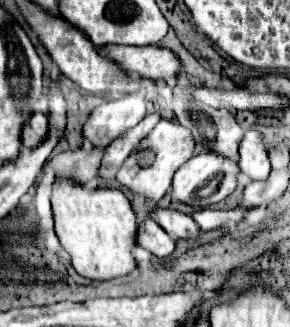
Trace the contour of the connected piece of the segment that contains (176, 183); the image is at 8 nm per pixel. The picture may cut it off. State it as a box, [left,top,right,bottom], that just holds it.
[172,153,240,209]

